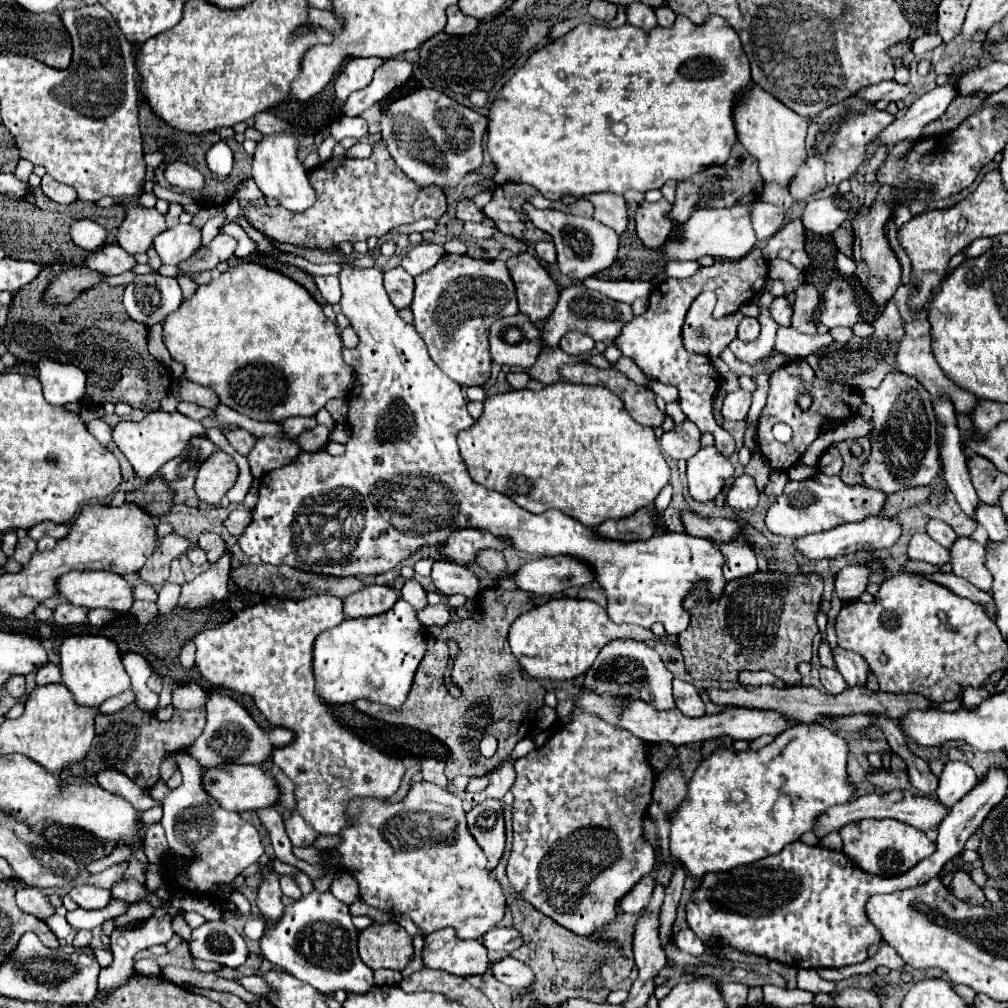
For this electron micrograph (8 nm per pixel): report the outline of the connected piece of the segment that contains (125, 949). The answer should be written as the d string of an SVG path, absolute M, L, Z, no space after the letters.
M155 907L153 915L139 923L135 929L129 931L113 931L111 935L111 951L115 955L115 961L111 967L101 969L99 973L99 991L107 993L129 975L133 975L133 957L149 949L151 945L161 945L167 943L173 937L173 927L171 927L171 915L163 907Z

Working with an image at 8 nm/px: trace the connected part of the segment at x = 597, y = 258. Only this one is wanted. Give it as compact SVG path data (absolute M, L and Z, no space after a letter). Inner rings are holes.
M527 207L527 215L535 223L537 229L541 229L543 233L549 233L553 237L553 243L557 249L557 267L569 279L583 281L583 279L611 267L611 263L615 261L619 237L611 227L607 227L595 219L577 217L571 213L557 211L557 209Z

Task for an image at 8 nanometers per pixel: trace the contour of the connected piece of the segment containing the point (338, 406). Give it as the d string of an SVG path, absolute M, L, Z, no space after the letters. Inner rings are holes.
M331 399L325 407L327 407L327 411L331 413L331 417L337 423L345 423L345 415L347 415L347 403L345 403L345 399Z

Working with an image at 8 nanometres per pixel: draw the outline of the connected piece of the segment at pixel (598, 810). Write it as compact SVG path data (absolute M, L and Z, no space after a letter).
M575 715L575 719L553 733L547 743L535 751L531 751L525 757L515 759L515 783L511 785L511 793L515 795L513 801L513 849L507 863L507 877L511 887L537 911L559 923L561 927L573 931L575 935L589 937L601 929L605 929L609 923L617 919L617 905L619 901L635 887L635 883L653 871L655 865L655 853L653 847L643 837L643 819L647 815L649 803L651 803L651 791L653 791L653 779L655 771L649 767L647 761L647 743L629 735L627 731L621 731L621 727L609 727L609 723L601 723L601 719L593 719L593 715Z

